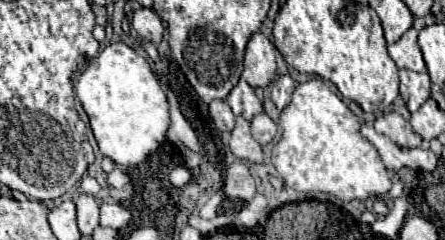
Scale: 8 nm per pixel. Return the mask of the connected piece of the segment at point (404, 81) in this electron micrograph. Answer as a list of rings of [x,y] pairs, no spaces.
[[[399,70],[401,78],[401,98],[405,100],[407,108],[415,112],[427,98],[429,98],[429,76],[425,72],[409,72],[409,70]]]

